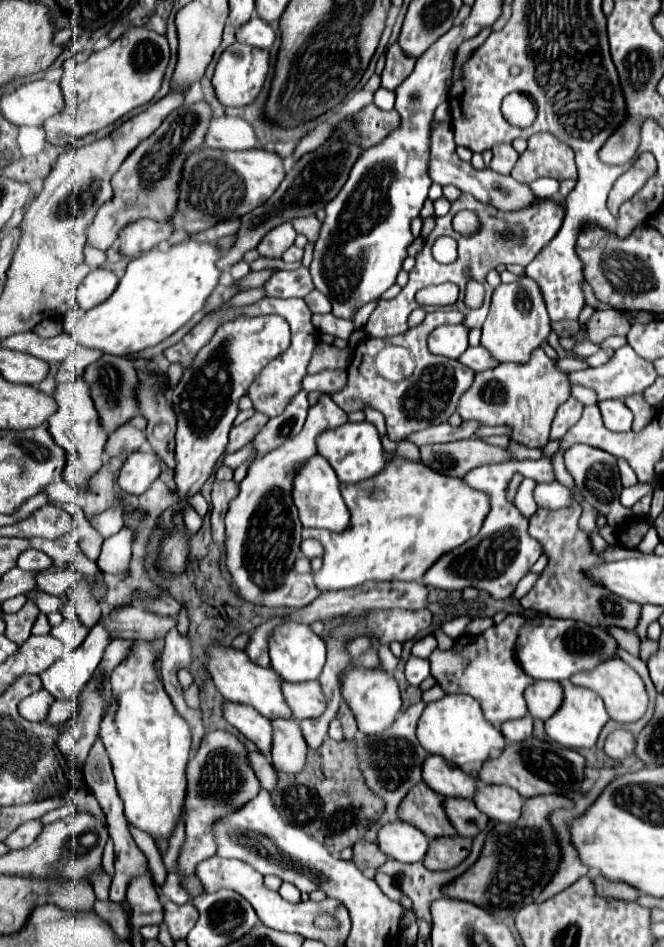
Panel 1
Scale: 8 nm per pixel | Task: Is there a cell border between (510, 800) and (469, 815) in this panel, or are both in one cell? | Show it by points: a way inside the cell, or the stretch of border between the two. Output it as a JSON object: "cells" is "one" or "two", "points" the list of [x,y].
{"cells":"two","points":[[473,799],[475,806],[477,806],[477,808],[481,812],[483,812],[483,814],[486,814],[490,818],[490,820]]}

